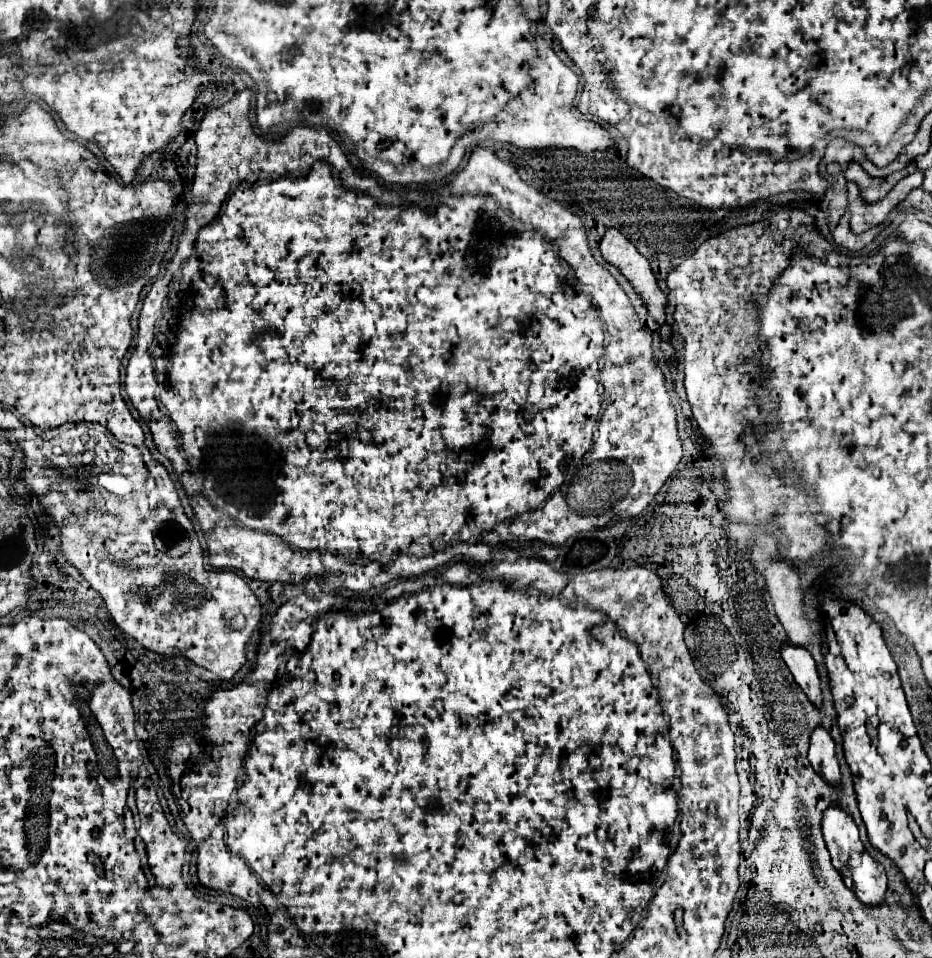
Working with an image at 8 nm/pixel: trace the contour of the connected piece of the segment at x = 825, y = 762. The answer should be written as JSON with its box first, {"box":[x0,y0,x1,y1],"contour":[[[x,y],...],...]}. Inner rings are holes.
{"box":[809,726,841,784],"contour":[[[817,726],[811,732],[809,762],[829,784],[839,784],[841,772],[839,772],[839,764],[835,758],[835,742],[829,736],[829,732],[821,726]]]}

